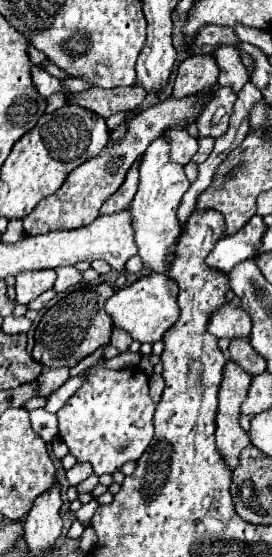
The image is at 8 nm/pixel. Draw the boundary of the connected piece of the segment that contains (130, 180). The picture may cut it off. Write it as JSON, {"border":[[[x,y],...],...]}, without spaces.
{"border":[[[135,163],[129,169],[123,185],[109,197],[109,201],[103,203],[99,215],[111,215],[111,213],[117,213],[117,211],[127,209],[131,205],[131,201],[133,201],[133,195],[137,193],[137,183],[139,183],[139,165]]]}

